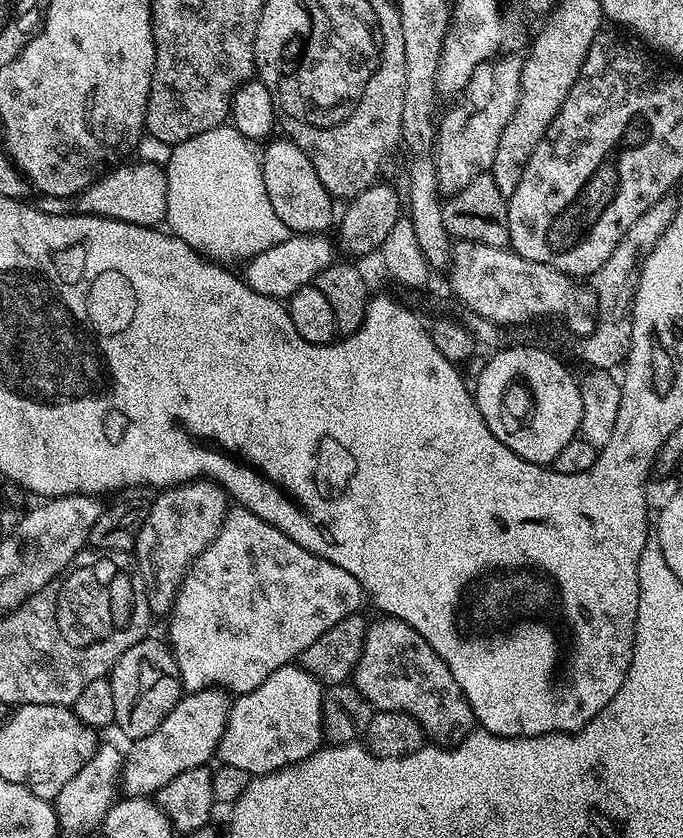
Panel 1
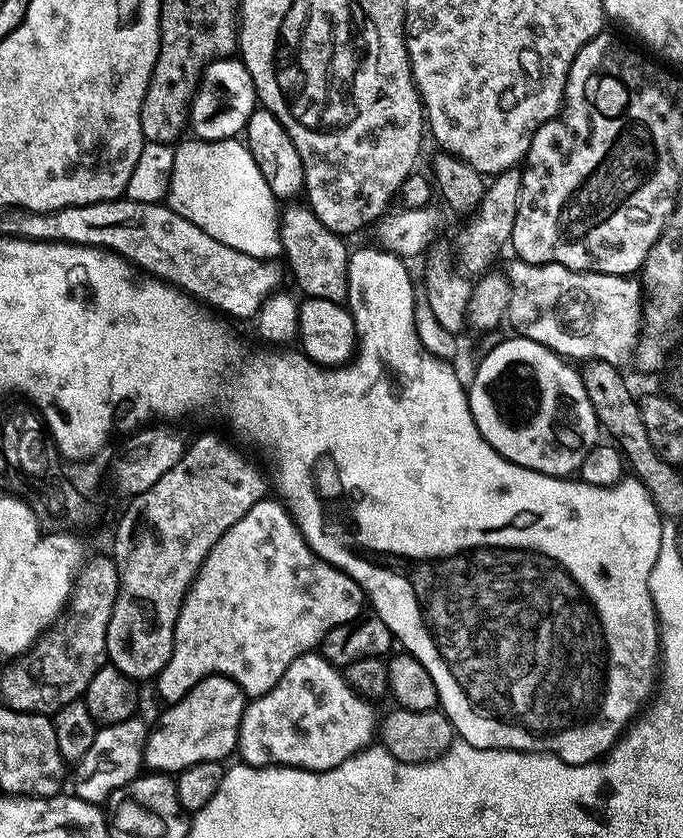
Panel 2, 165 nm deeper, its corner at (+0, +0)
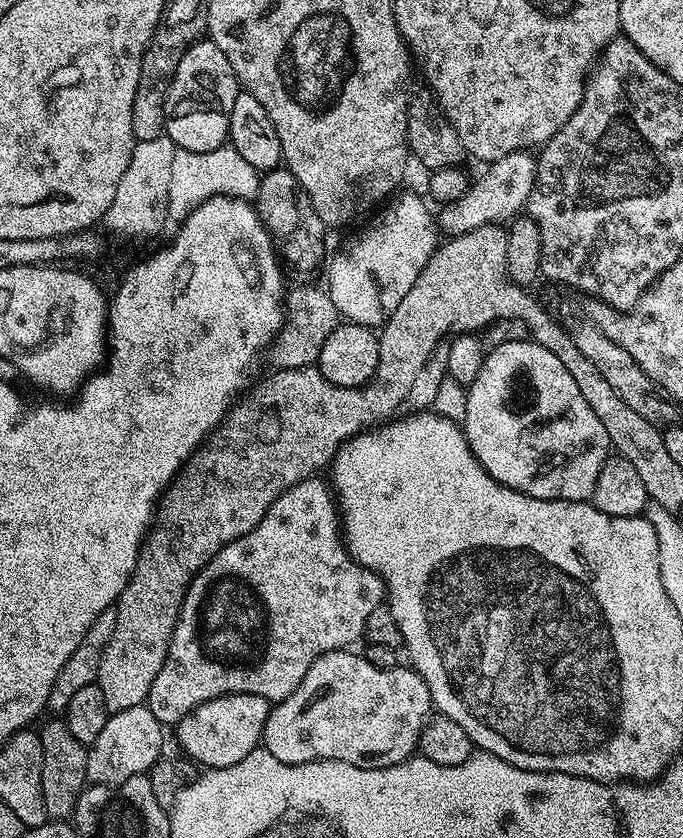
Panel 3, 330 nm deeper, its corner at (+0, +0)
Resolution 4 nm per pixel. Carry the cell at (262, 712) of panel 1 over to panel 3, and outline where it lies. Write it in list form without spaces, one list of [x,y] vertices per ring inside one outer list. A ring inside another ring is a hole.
[[[352,650],[327,652],[306,670],[294,694],[269,707],[262,746],[278,762],[350,762],[363,768],[401,764],[417,751],[420,732],[433,715],[432,695],[411,667],[370,666]]]

